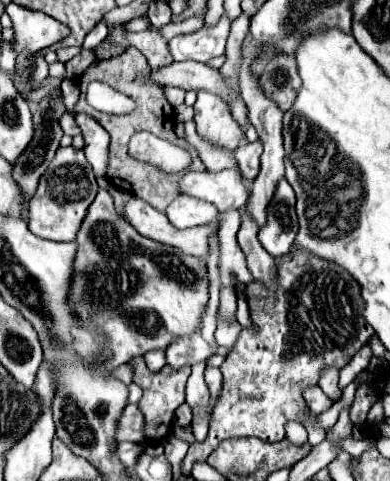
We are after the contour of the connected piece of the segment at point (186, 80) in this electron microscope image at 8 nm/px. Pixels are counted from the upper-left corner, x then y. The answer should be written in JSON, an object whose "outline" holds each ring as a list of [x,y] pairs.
{"outline":[[[183,61],[183,63],[171,63],[169,67],[163,67],[159,71],[149,73],[149,79],[161,87],[173,85],[181,87],[185,91],[209,91],[221,95],[233,113],[233,119],[245,127],[247,125],[247,107],[243,105],[243,99],[229,87],[227,79],[221,75],[219,69],[211,69],[207,63],[199,61]]]}

